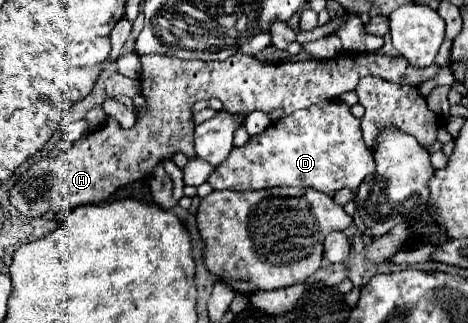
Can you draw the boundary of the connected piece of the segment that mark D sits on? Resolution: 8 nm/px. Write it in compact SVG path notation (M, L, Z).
M323 100L311 108L271 122L263 134L251 138L241 148L233 148L227 160L213 170L207 182L215 190L309 186L331 196L341 188L357 190L359 182L373 172L373 152L363 140L359 120L351 114L345 102Z

